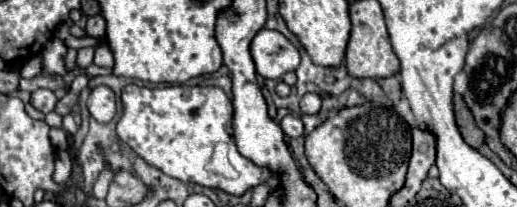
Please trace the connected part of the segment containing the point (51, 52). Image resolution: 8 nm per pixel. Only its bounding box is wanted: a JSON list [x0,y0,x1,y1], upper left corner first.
[42,38,68,76]

